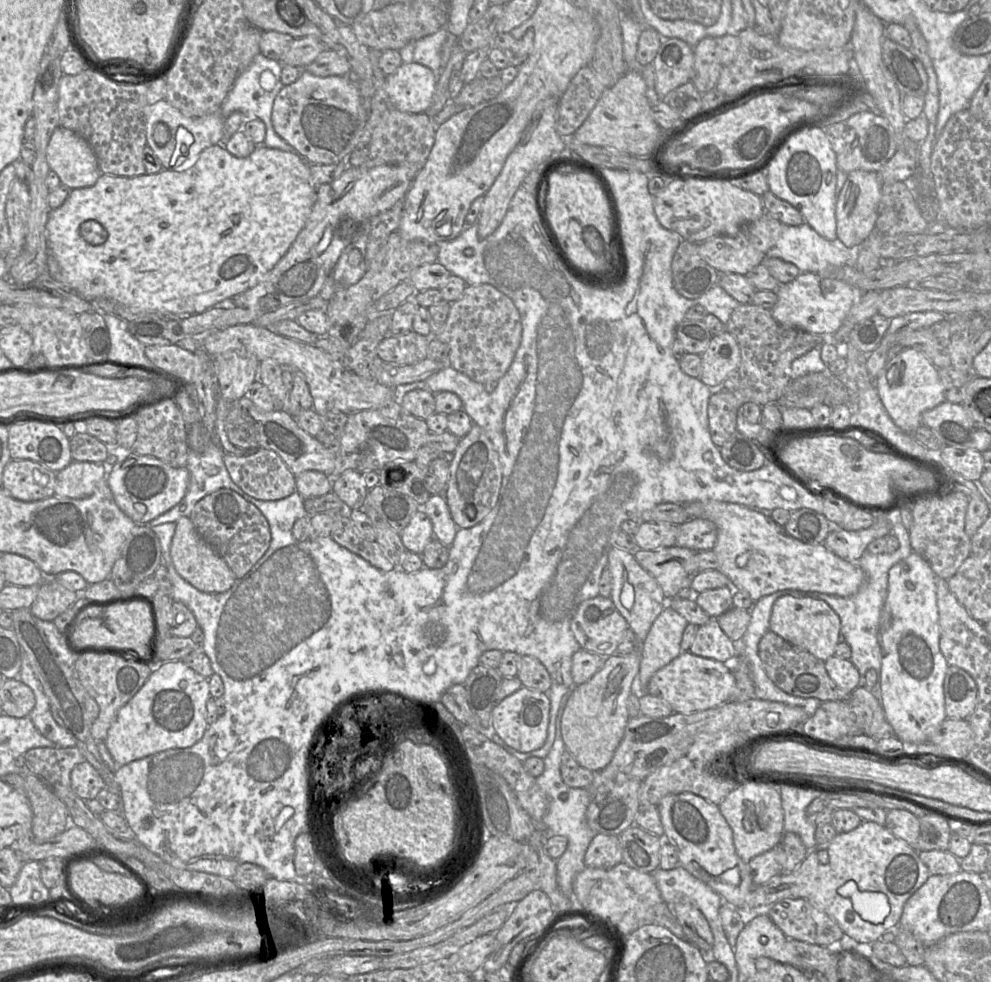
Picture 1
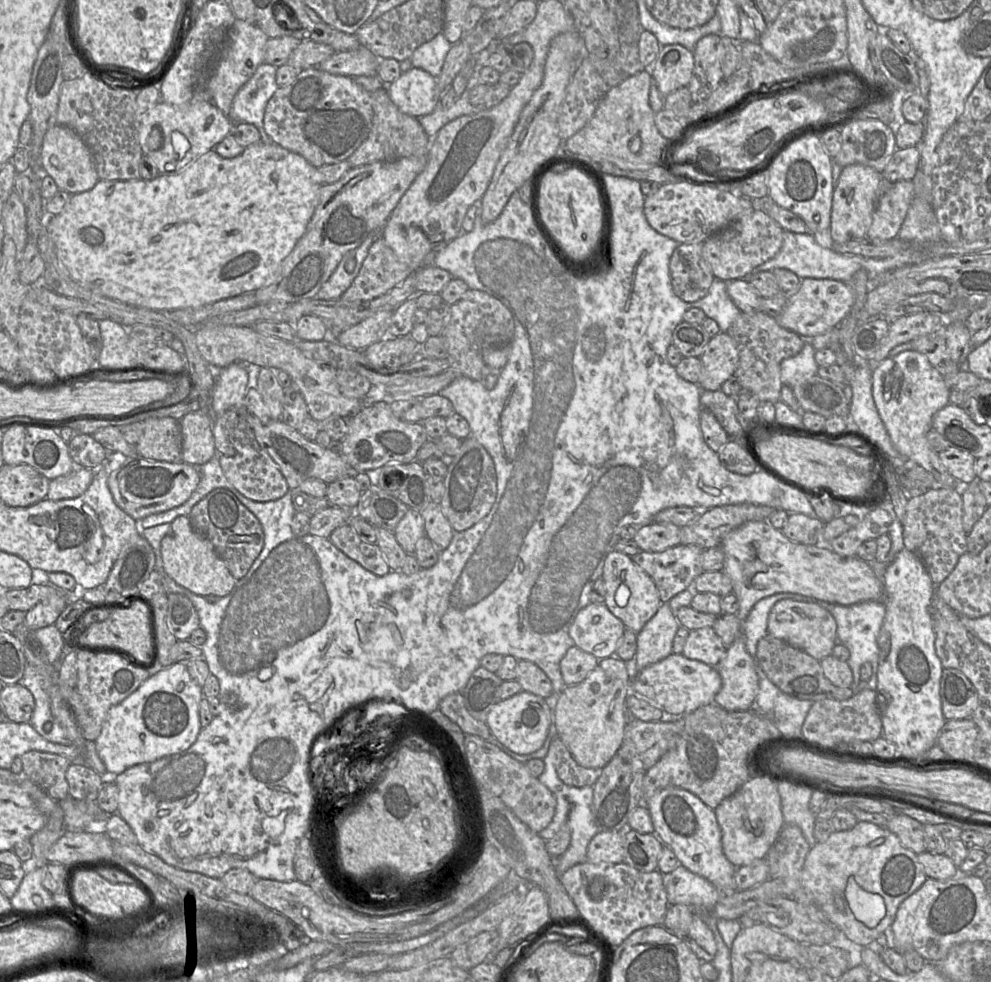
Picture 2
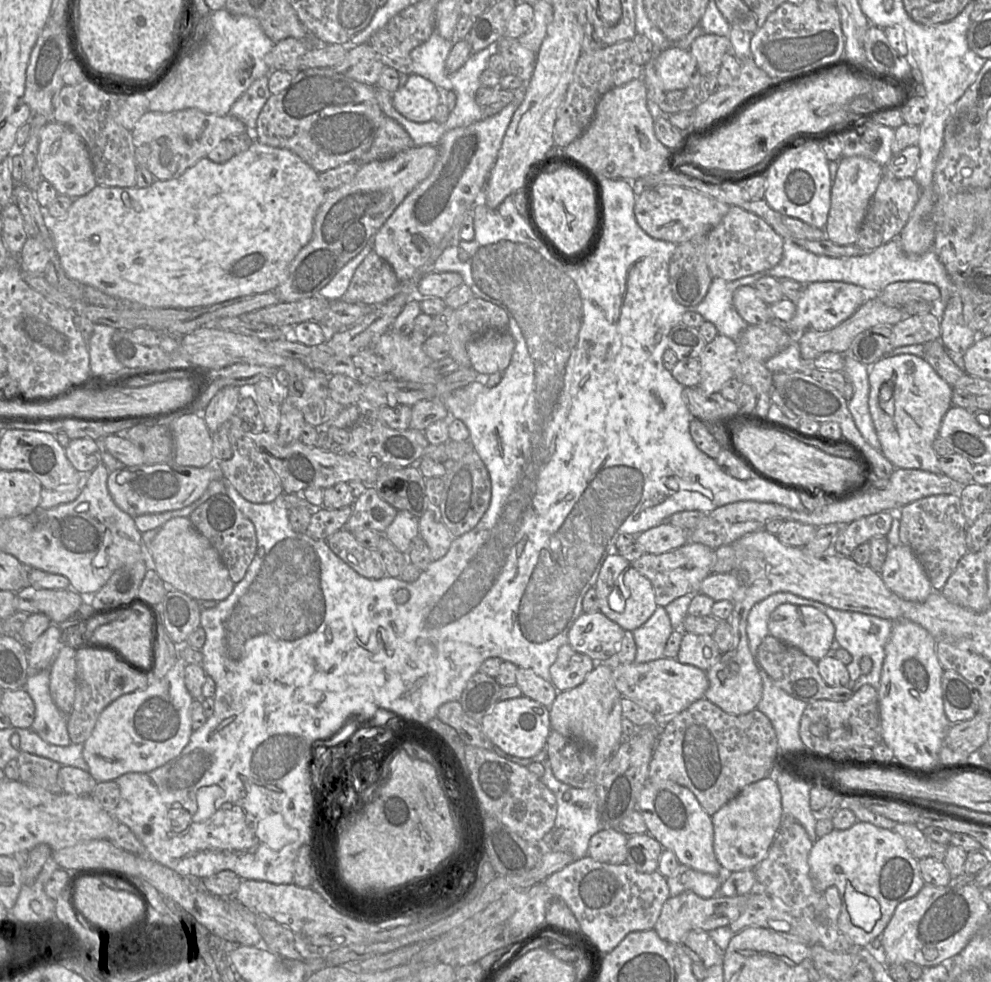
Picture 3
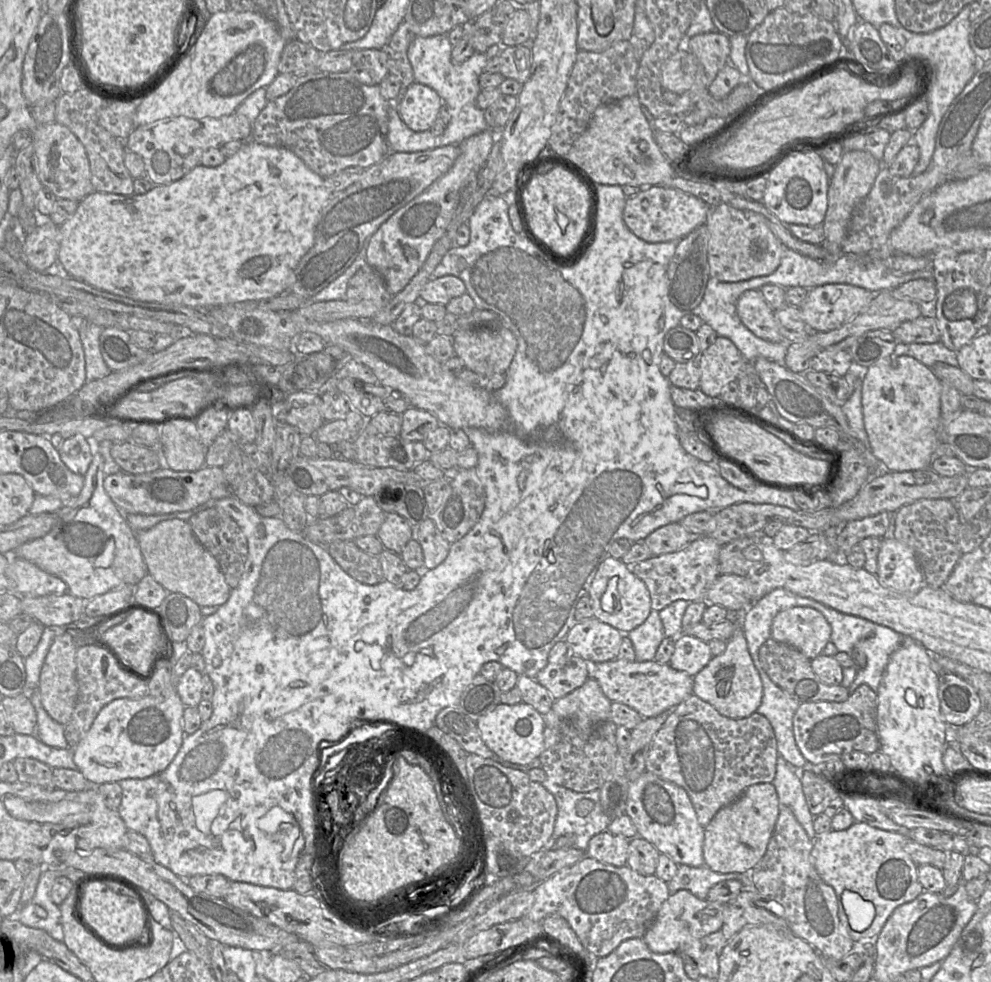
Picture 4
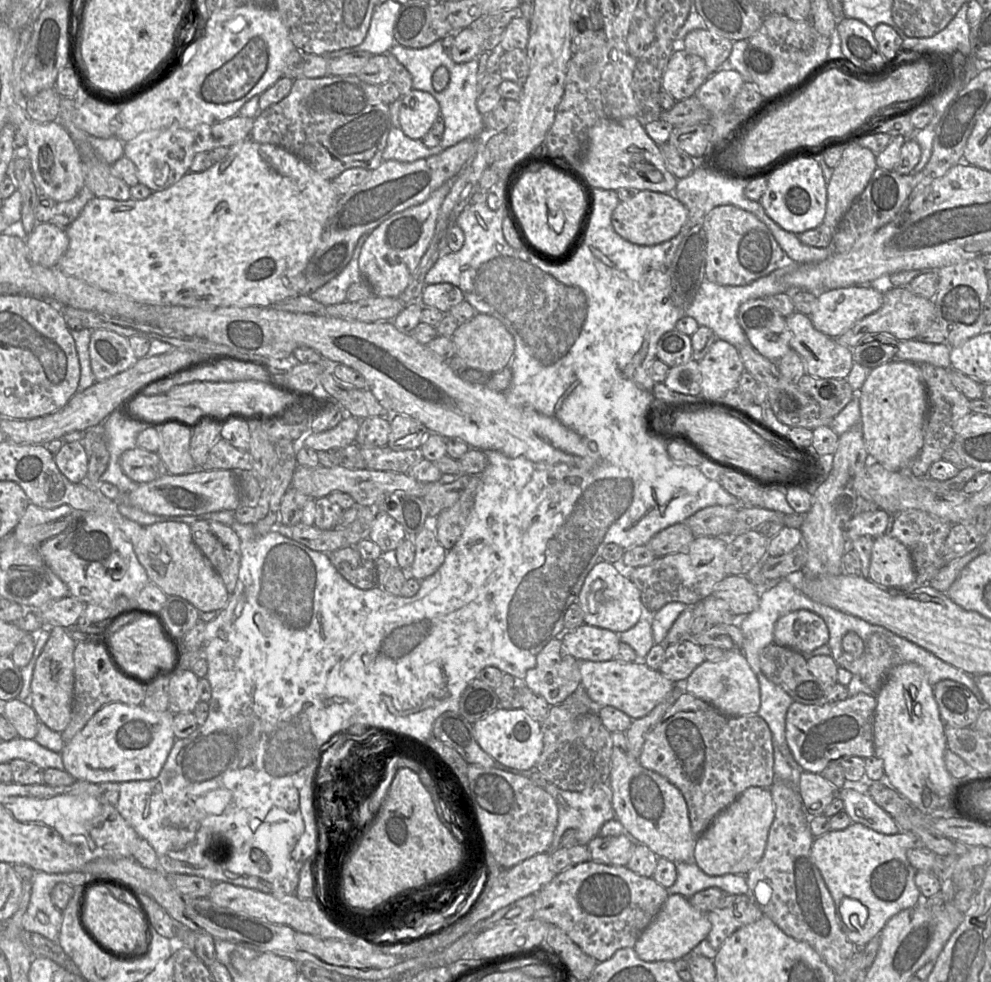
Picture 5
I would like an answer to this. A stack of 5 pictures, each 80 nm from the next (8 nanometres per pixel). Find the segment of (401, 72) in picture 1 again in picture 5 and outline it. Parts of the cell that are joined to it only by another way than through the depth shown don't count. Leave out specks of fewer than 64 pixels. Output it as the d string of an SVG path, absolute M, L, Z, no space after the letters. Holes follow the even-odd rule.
M411 89L401 97L399 127L411 139L422 140L439 115L440 105L428 92Z

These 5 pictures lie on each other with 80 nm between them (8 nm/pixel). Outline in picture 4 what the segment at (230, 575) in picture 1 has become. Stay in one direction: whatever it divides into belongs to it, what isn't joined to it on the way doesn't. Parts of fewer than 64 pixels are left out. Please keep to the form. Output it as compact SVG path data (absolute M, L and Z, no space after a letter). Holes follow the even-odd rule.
M162 521L150 529L135 531L146 572L168 593L181 593L200 607L221 606L229 598L227 584L219 563L196 539L188 521Z

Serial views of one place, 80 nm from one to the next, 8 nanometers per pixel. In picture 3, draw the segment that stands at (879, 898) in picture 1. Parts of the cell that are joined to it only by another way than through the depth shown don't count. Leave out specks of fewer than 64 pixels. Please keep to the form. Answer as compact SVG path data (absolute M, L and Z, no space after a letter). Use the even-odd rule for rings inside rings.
M848 882L844 900L852 923L870 932L881 917L880 904L873 897L857 892Z

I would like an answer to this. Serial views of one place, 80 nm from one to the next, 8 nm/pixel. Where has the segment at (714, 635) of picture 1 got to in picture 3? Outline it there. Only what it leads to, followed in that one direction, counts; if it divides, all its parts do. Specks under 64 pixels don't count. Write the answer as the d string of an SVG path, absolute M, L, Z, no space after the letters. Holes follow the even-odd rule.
M685 632L676 659L682 664L695 666L706 672L721 654L712 635Z

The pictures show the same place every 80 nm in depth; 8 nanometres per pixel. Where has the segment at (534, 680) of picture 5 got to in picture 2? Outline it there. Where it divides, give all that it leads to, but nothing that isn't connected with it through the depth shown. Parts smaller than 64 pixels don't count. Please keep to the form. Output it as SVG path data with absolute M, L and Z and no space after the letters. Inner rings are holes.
M573 646L560 661L560 670L566 686L582 682L599 662L594 655Z

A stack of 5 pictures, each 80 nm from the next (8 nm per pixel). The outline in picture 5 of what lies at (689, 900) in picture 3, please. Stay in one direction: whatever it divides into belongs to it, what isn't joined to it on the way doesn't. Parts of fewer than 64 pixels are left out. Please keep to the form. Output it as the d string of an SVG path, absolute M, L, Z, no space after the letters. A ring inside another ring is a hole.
M680 894L668 896L661 909L638 937L633 949L645 962L676 961L690 954L693 948L706 939L711 930L707 912L692 907Z

